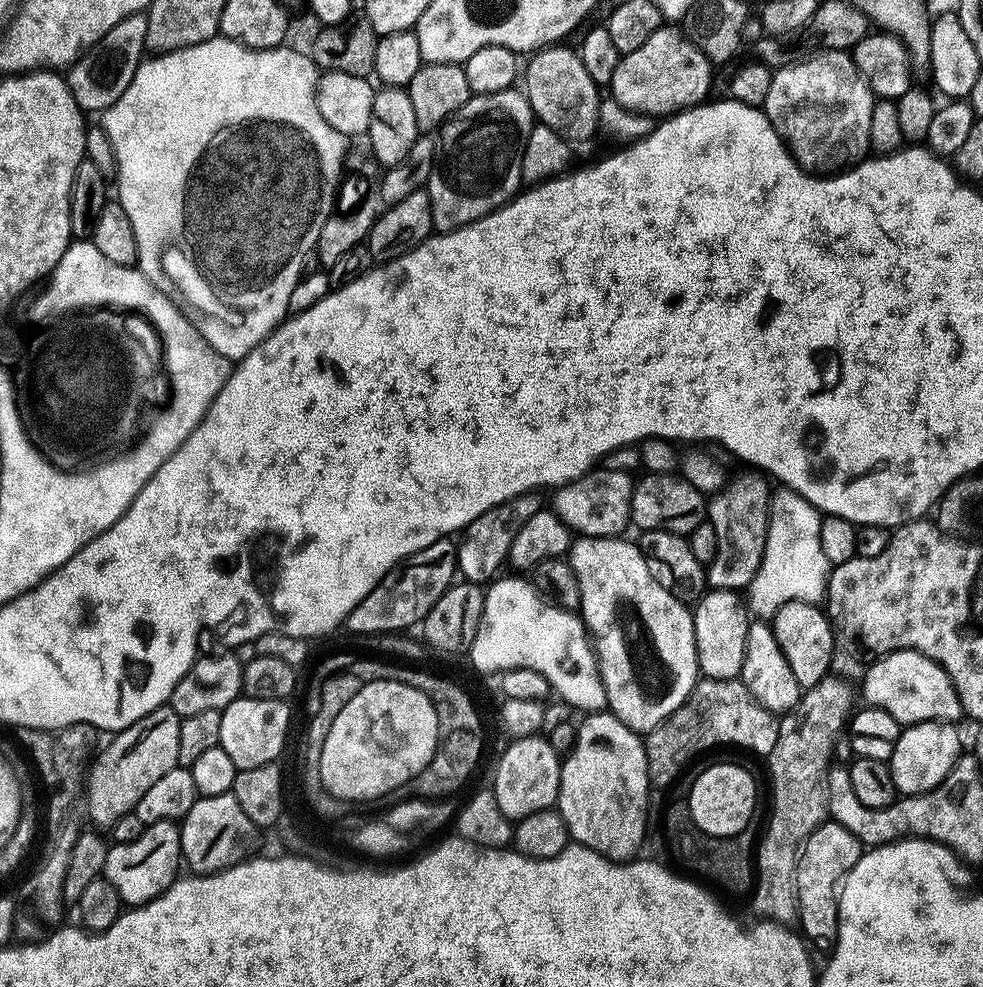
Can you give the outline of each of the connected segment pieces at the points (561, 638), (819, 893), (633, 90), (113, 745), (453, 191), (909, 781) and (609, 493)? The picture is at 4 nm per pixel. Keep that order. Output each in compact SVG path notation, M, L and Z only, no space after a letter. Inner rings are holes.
M508 576L487 585L480 624L471 644L472 664L480 672L499 674L511 668L538 670L549 689L561 701L581 713L601 711L607 705L606 690L600 677L590 633L575 611L558 608L544 599L527 579Z
M825 822L819 824L808 839L804 841L804 846L800 850L800 858L796 862L796 907L798 909L798 925L799 931L803 933L809 941L813 940L820 948L825 950L831 949L836 943L836 935L838 934L838 885L848 875L851 868L860 861L862 855L862 845L858 838L854 838L854 834L850 834L850 830L846 830L846 826Z
M662 26L638 46L638 50L625 52L620 57L618 66L614 70L614 78L610 85L610 96L622 107L631 112L640 112L657 118L667 118L675 113L683 112L685 108L695 108L709 99L708 91L712 88L712 71L714 65L711 60L698 50L693 40L688 39L683 31L676 28Z
M170 706L155 708L153 712L146 714L143 718L141 718L141 720L131 724L129 728L123 728L120 732L115 733L115 735L109 739L112 741L110 741L109 744L101 750L100 757L98 757L97 760L92 764L92 770L89 772L89 774L87 771L86 774L86 784L88 780L88 816L93 820L94 823L101 824L101 826L96 826L99 826L104 830L111 829L112 824L116 822L118 818L124 816L128 812L134 812L138 806L138 801L141 800L141 798L143 798L145 794L147 794L152 787L155 786L160 779L162 779L163 776L170 774L170 770L174 770L178 766L178 730L180 729L181 719L181 716L178 715L178 713L176 713Z
M513 86L506 90L498 90L494 94L473 94L468 97L466 103L452 116L451 121L443 125L444 140L439 141L438 151L436 154L436 163L432 173L428 175L428 183L426 191L430 198L430 206L432 207L432 227L437 233L453 232L459 228L465 228L468 224L478 222L483 216L489 216L494 210L498 210L503 204L509 203L512 197L517 195L522 188L522 158L526 150L526 142L530 138L534 127L534 113L527 95L519 87Z
M927 720L921 724L907 725L901 731L890 761L894 786L900 796L921 796L938 787L946 774L950 774L962 755L960 736L952 728L955 727L944 722Z
M601 467L587 476L572 480L569 484L555 489L556 505L554 511L562 518L562 522L573 533L584 538L616 538L621 535L624 527L629 527L632 511L632 490L634 480L627 472L611 472Z

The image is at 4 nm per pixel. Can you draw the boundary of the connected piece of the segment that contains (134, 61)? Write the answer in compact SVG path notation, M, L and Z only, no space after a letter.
M144 14L131 16L118 22L114 30L107 32L94 47L89 48L75 64L67 69L68 89L72 91L78 106L85 113L103 114L110 106L114 106L114 102L118 102L118 98L122 98L122 94L126 94L140 61L146 56L147 25L148 17Z

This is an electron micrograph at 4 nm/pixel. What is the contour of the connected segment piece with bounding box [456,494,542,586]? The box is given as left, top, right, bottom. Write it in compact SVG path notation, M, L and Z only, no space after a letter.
M525 494L504 504L496 504L478 518L474 518L474 522L470 522L467 528L463 529L464 541L461 539L456 549L456 567L465 581L487 585L499 573L496 571L502 566L505 567L510 546L514 546L518 530L522 530L522 526L526 526L526 522L530 522L530 518L534 518L534 514L542 510L538 497L536 494Z

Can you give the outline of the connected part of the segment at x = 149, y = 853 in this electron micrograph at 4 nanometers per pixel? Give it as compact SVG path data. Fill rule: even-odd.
M171 820L147 825L144 832L134 842L112 844L108 850L103 879L109 880L118 890L121 901L128 906L149 904L163 894L178 879L176 872L182 868L180 851L180 824Z

